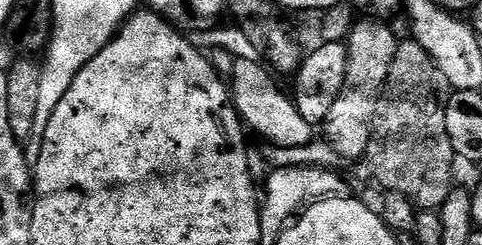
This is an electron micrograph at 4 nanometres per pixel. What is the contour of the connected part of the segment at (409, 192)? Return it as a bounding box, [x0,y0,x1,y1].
[366,40,458,210]

